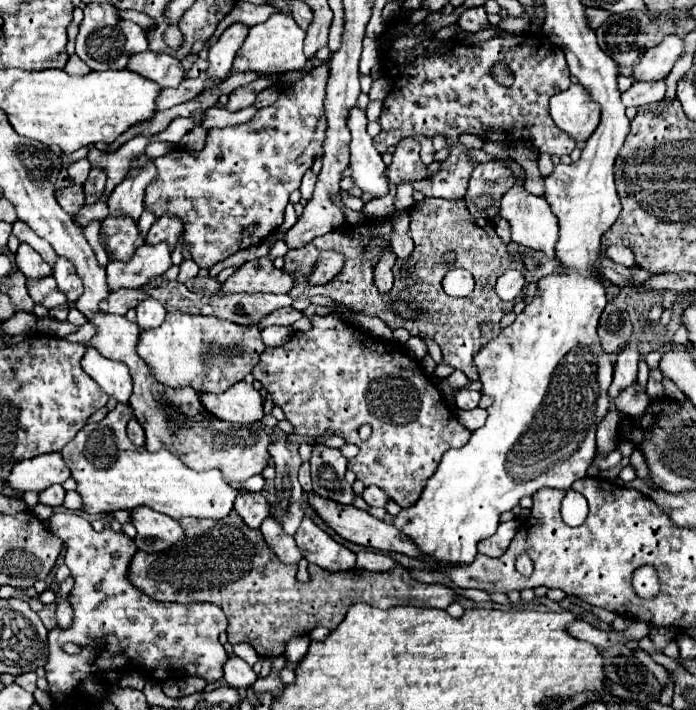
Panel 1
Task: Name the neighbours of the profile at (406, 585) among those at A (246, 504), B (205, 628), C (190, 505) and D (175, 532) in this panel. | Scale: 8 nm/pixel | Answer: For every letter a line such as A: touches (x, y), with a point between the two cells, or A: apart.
A: touches (243, 521)
B: touches (172, 601)
C: touches (207, 518)
D: touches (171, 547)

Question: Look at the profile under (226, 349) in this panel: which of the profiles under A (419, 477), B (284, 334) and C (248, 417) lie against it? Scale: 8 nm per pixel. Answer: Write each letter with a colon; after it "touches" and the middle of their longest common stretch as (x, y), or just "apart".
A: touches (259, 359)
B: touches (262, 338)
C: touches (224, 390)

